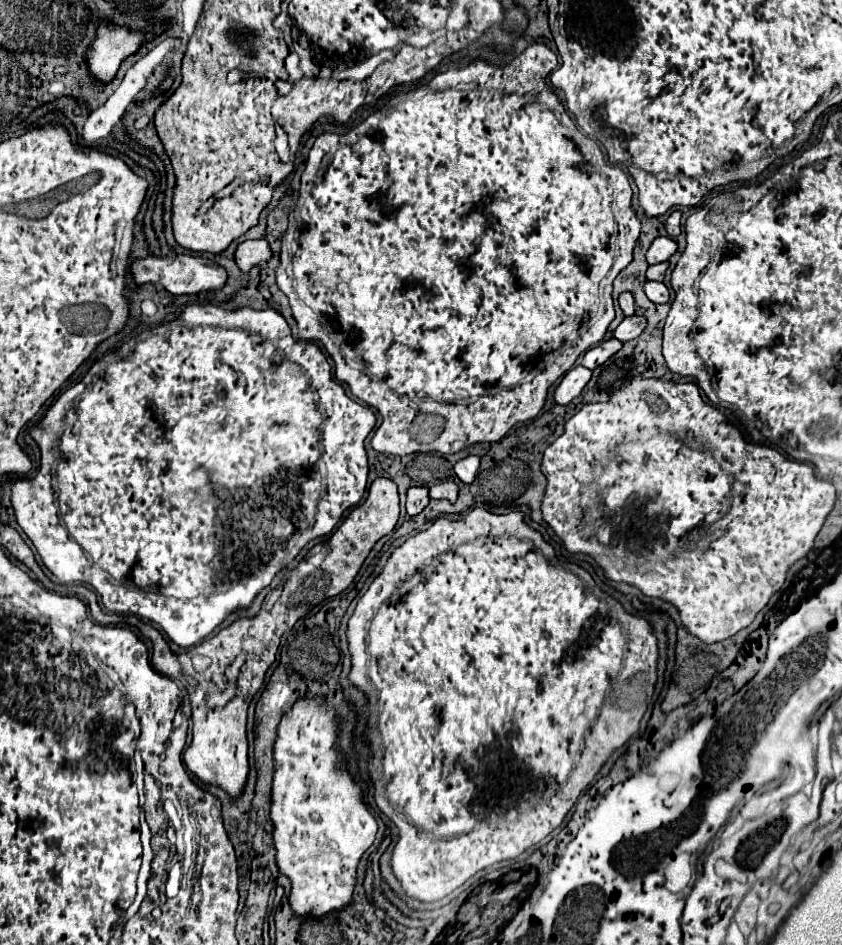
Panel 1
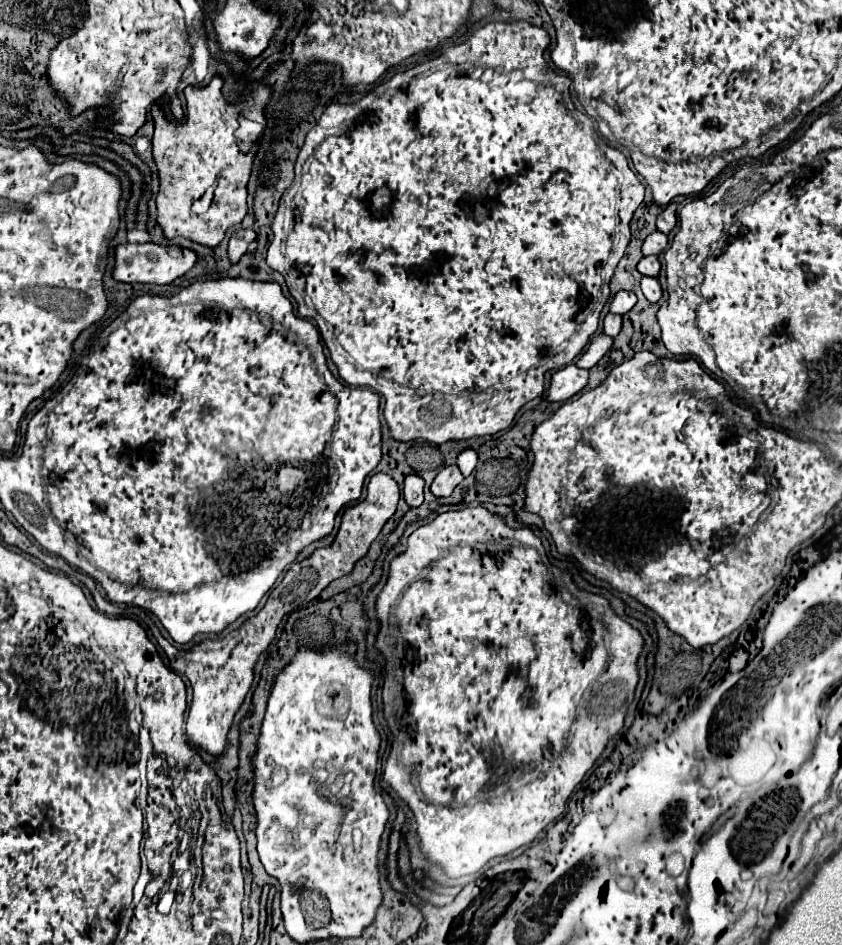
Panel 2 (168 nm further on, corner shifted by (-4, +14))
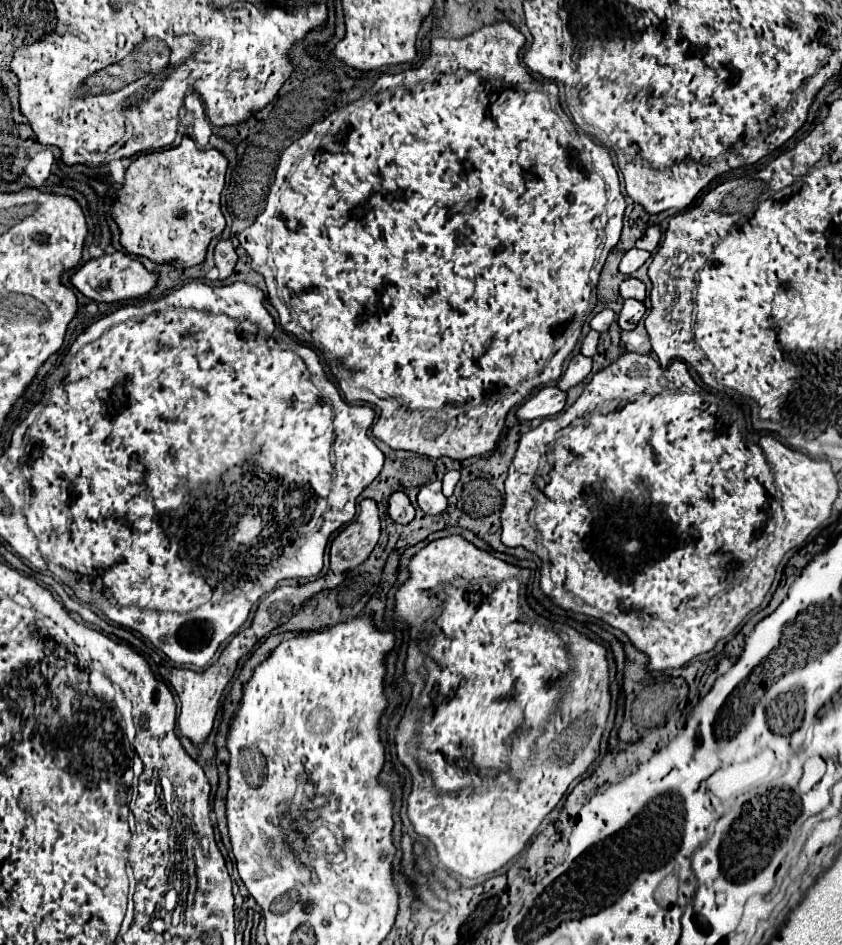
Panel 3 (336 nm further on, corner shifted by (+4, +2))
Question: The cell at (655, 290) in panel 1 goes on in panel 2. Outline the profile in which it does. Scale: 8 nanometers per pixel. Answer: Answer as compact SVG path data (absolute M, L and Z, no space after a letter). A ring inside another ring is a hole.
M644 276L642 278L642 292L650 302L658 302L662 298L662 286L658 282L658 278L652 276Z

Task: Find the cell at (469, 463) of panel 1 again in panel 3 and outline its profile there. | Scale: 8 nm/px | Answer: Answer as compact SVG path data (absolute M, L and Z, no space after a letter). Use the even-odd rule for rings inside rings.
M450 470L450 472L446 472L446 476L444 476L444 480L442 480L442 494L444 494L446 498L452 496L454 486L456 486L458 480L460 480L460 472L458 472L458 470Z

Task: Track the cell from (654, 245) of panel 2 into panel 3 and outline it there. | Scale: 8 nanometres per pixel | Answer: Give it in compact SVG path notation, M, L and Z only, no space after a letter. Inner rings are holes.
M632 248L632 250L628 250L628 252L624 254L624 258L622 258L618 270L620 270L622 274L630 276L630 274L636 272L636 270L638 270L638 268L648 260L648 258L650 258L650 252L644 252L644 250Z

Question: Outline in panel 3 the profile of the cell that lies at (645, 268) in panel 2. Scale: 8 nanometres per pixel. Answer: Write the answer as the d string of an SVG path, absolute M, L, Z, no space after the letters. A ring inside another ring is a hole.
M626 278L622 284L620 284L620 296L624 298L624 300L628 300L628 298L634 298L634 300L644 300L646 298L646 286L640 282L640 280L636 280L636 278Z

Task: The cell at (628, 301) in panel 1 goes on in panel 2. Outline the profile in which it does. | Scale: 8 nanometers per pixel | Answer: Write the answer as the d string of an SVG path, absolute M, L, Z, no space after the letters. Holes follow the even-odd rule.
M618 292L610 304L610 312L616 314L628 314L632 310L632 306L636 304L636 294L634 292Z

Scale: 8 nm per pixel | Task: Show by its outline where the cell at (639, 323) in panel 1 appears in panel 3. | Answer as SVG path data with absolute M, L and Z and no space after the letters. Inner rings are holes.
M590 330L584 340L582 340L582 346L580 346L580 354L584 356L594 356L596 354L596 346L598 346L598 338L600 334L596 334L594 330Z

